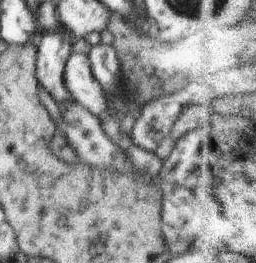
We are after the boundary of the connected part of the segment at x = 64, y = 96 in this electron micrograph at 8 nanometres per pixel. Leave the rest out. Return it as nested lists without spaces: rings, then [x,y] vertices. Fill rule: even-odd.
[[[65,28],[62,35],[57,32],[41,34],[37,45],[37,81],[60,105],[73,100],[64,82],[65,64],[72,52],[72,38]]]

